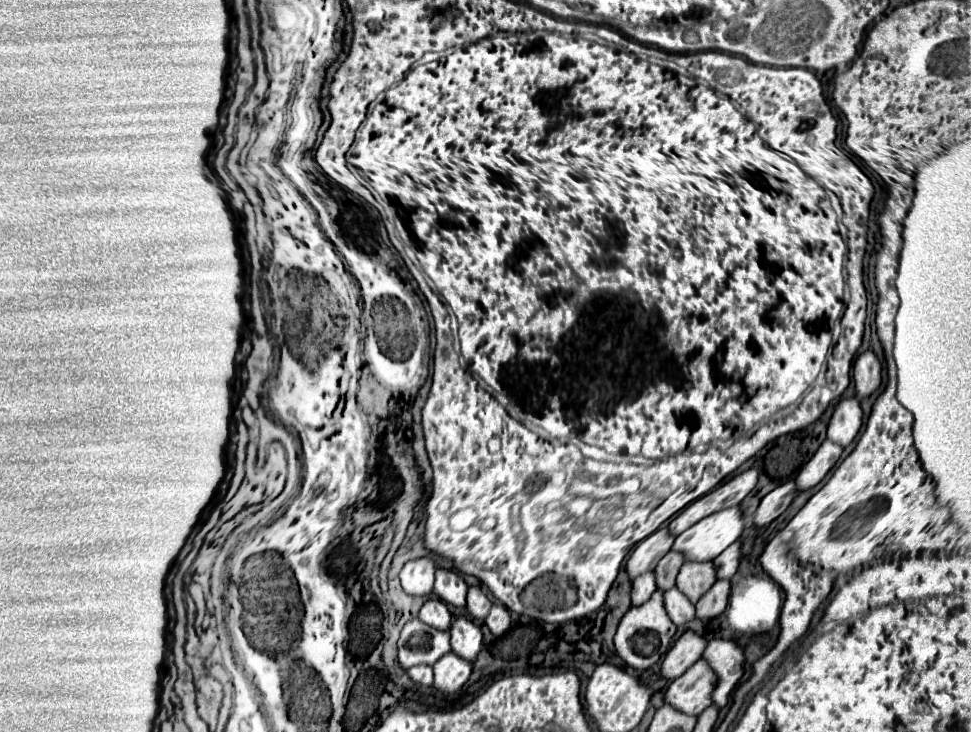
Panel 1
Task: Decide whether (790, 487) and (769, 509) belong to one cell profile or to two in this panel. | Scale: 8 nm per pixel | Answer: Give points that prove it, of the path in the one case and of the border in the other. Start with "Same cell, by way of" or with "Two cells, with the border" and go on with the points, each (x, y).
Same cell, by way of (776, 497)

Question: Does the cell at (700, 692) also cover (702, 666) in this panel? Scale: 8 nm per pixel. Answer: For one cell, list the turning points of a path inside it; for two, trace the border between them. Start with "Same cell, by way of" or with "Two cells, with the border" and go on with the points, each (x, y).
Same cell, by way of (705, 679)

